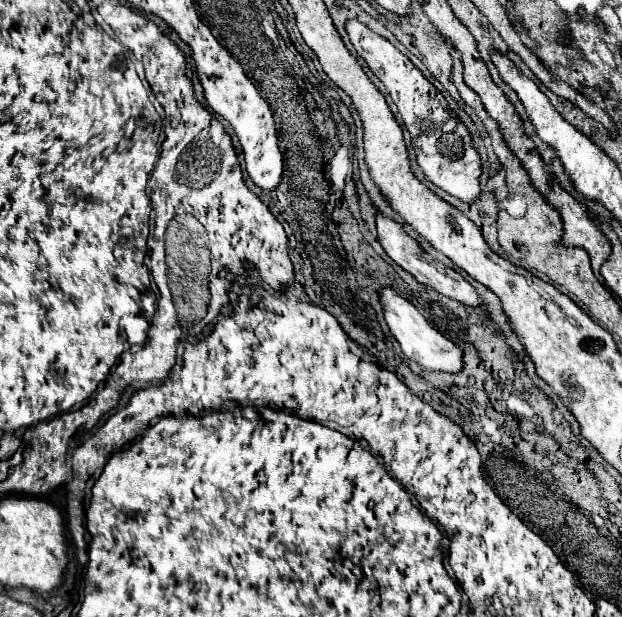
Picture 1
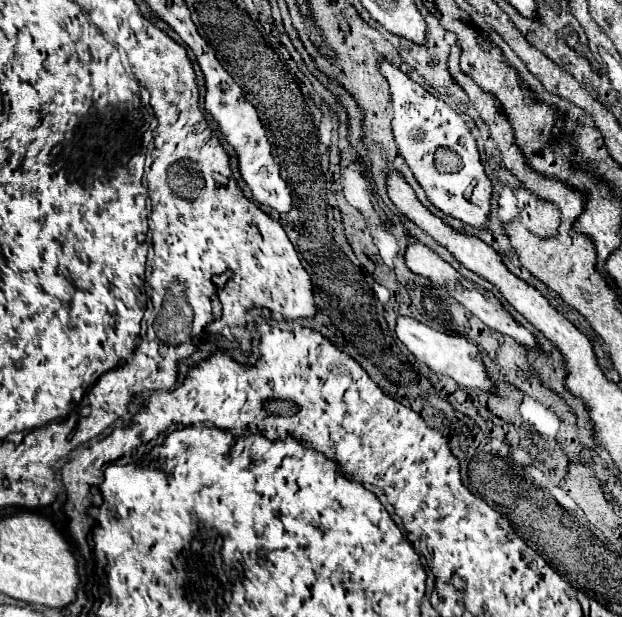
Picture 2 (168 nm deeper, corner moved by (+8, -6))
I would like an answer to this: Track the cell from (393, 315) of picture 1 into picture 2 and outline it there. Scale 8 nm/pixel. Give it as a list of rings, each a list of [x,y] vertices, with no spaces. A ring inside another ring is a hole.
[[[398,318],[396,324],[396,336],[398,340],[414,354],[416,360],[428,364],[430,370],[434,370],[436,374],[444,374],[454,378],[460,386],[466,388],[476,388],[476,390],[484,390],[484,392],[496,392],[496,384],[492,382],[492,378],[488,376],[484,362],[482,362],[482,352],[464,336],[460,334],[444,334],[438,330],[428,328],[426,324],[414,320],[414,318]]]

